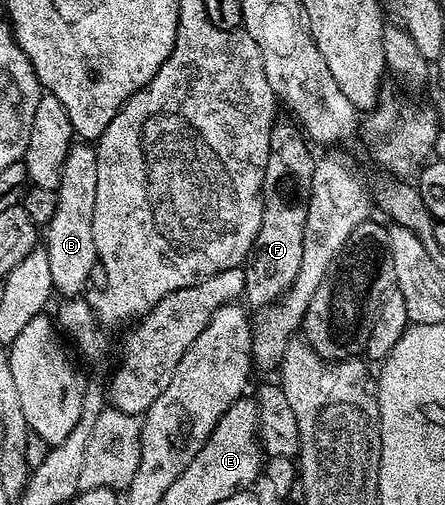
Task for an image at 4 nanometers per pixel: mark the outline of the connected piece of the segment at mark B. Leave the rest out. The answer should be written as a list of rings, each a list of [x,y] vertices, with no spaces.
[[[75,143],[71,148],[69,148],[69,154],[67,159],[63,163],[61,168],[61,178],[57,184],[57,206],[55,207],[55,215],[50,219],[47,228],[43,233],[43,247],[47,251],[47,264],[51,266],[51,279],[53,280],[53,288],[58,294],[62,293],[62,298],[73,299],[85,289],[85,284],[89,281],[89,276],[93,273],[93,268],[96,270],[98,268],[99,262],[97,260],[97,252],[95,251],[95,231],[92,230],[92,224],[95,223],[95,189],[99,184],[99,171],[97,170],[97,150],[92,144],[89,143]]]

